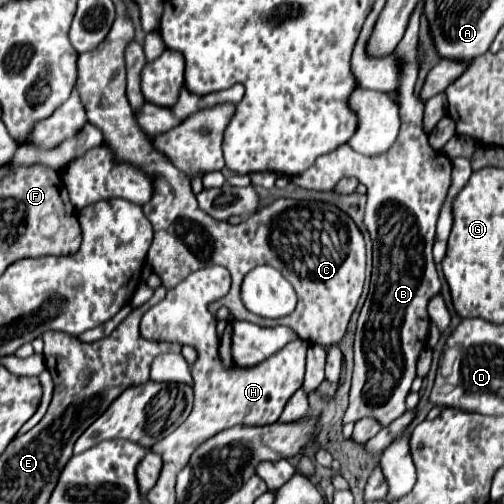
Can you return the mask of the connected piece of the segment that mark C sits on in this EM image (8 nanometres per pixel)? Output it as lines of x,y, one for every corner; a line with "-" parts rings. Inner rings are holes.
115,19
109,35
99,43
99,47
79,55
75,87
79,91
79,97
85,107
89,123
101,127
105,143
113,149
115,157
119,161
139,165
141,169
145,169
153,177
153,185
155,185
153,199
147,205
143,205
143,213
147,215
147,219
151,221
153,231
155,231
155,239
151,243
149,257
147,257
147,263
153,267
153,273
161,279
165,289
173,289
175,285
179,285
179,281
183,281
193,271
209,267
209,265
221,265
221,267
229,269
233,283
231,283
231,291
223,299
219,299
209,306
213,315
221,307
227,307
233,319
249,321
259,327
285,325
285,327
293,329
297,333
297,337
307,341
309,345
311,343
323,345
323,347
337,345
345,335
349,317
357,305
357,299
361,297
363,281
365,281
365,241
363,241
363,235
361,235
359,227
355,225
355,221
331,203
297,201
297,199
277,199
271,205
261,207
257,213
253,213
251,217
247,217
239,225
231,225
227,221
215,221
213,217
203,213
197,207
197,199
191,193
191,183
187,181
187,177
183,177
165,157
161,157
153,151
151,139
139,129
135,117
133,117
133,109
125,97
125,61
123,61
125,45
131,39
133,39
131,21
129,19
-
257,265
269,265
269,267
277,269
283,277
287,277
287,281
291,281
293,289
297,291
297,299
299,299
297,309
291,315
287,315
279,321
267,321
267,319
255,317
253,313
247,313
247,309
243,309
243,303
239,301
239,285
241,285
243,277

